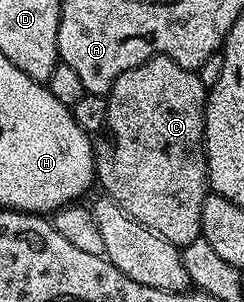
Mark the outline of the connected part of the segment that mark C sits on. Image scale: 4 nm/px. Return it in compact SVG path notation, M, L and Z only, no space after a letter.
M157 54L143 64L123 72L113 81L113 87L109 90L105 129L95 142L95 161L97 163L95 178L99 186L105 189L102 191L108 197L116 200L121 205L121 208L128 212L136 222L143 224L148 230L154 230L155 233L163 236L173 246L178 248L183 248L201 237L201 213L203 212L203 200L207 193L207 167L205 165L205 103L207 101L207 86L201 83L201 76L200 73L183 68L175 60L168 58L166 54Z

